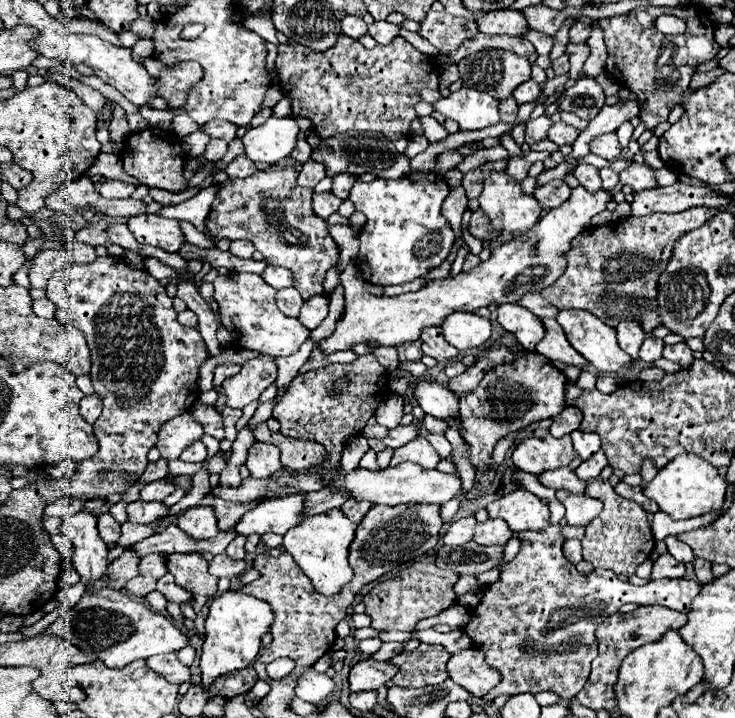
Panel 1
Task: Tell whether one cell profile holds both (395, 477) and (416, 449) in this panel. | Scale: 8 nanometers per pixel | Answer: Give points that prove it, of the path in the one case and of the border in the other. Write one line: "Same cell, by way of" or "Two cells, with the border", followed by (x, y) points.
Two cells, with the border (390, 465), (392, 467), (395, 467), (399, 464), (402, 464), (403, 462), (411, 461), (412, 463), (419, 464), (419, 466), (423, 468), (436, 469)

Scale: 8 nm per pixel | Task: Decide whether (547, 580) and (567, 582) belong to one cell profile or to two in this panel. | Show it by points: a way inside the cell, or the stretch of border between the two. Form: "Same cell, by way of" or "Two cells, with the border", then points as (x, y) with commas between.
Same cell, by way of (556, 577)

